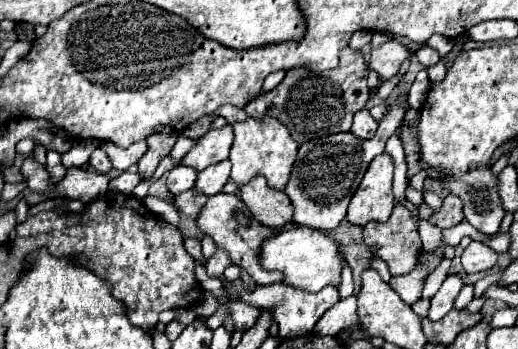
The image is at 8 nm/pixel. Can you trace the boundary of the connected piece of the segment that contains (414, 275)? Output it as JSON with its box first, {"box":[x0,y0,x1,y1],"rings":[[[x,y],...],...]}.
{"box":[390,257,442,305],"rings":[[[432,257],[430,261],[426,261],[426,265],[412,269],[408,275],[402,275],[402,277],[400,277],[400,275],[394,275],[394,277],[390,279],[390,285],[402,295],[402,299],[404,299],[408,305],[412,305],[414,301],[420,299],[420,291],[422,291],[422,281],[424,281],[424,277],[426,277],[440,261],[442,261],[442,259]]]}

